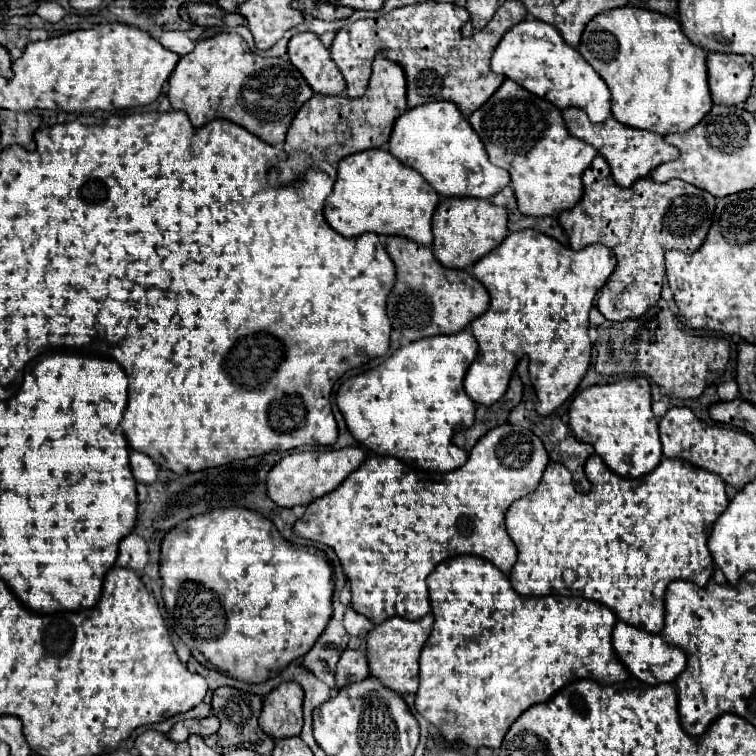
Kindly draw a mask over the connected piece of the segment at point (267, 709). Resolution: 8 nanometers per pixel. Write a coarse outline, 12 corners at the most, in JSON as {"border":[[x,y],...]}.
{"border":[[281,682],[265,696],[259,726],[271,738],[297,736],[303,688]]}

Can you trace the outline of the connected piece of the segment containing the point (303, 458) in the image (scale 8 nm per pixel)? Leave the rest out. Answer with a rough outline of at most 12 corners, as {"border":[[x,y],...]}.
{"border":[[305,450],[267,476],[269,498],[311,504],[355,472],[367,452]]}

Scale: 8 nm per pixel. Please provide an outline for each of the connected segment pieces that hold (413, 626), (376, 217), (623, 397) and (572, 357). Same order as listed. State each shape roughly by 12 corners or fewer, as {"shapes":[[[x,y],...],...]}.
{"shapes":[[[393,616],[367,634],[369,672],[399,694],[419,686],[435,618]],[[389,150],[343,158],[325,220],[431,246],[439,194]],[[645,376],[583,388],[569,426],[623,478],[661,462]],[[511,232],[473,266],[491,306],[463,380],[483,406],[531,362],[539,414],[573,396],[615,254]]]}

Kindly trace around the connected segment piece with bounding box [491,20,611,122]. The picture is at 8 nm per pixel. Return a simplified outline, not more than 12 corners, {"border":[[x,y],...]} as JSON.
{"border":[[523,20],[491,70],[531,94],[611,116],[605,80],[555,26]]}

